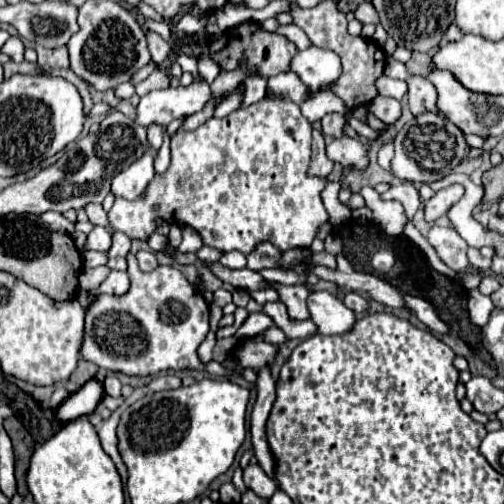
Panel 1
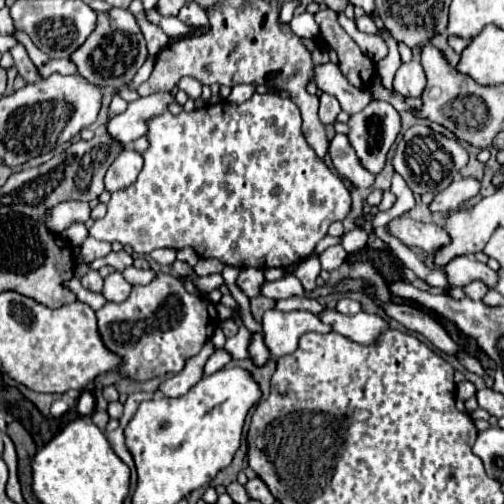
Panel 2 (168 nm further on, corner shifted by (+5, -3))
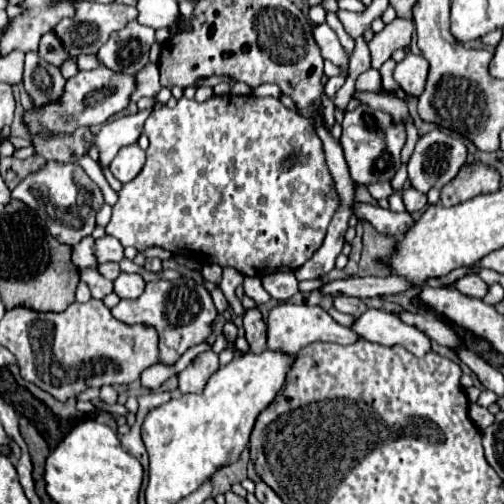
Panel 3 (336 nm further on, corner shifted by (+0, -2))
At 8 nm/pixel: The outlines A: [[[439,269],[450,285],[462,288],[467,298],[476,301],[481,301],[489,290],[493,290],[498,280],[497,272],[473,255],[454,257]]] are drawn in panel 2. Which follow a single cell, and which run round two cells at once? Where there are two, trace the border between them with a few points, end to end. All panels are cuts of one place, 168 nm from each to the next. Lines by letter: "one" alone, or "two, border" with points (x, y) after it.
A: two, border (462, 288), (470, 281), (477, 279), (490, 289)

